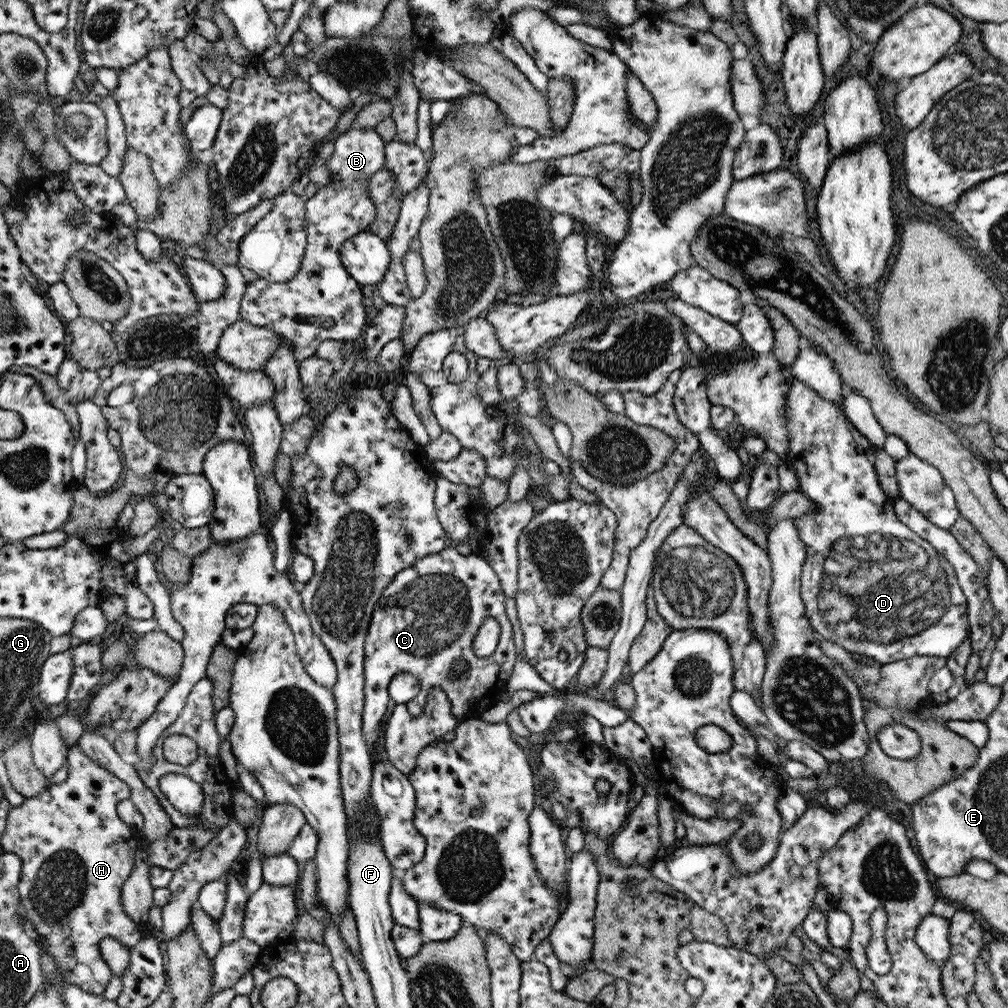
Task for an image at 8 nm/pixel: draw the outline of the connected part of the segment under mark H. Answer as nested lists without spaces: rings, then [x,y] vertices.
[[[76,742],[67,754],[66,780],[48,786],[38,796],[25,799],[22,806],[12,807],[1,838],[3,852],[18,854],[22,859],[17,889],[25,920],[41,938],[46,954],[61,962],[66,983],[74,983],[91,995],[102,995],[113,976],[110,964],[102,955],[101,942],[105,938],[116,938],[116,942],[132,947],[146,936],[146,926],[134,922],[121,903],[125,881],[136,866],[138,838],[117,813],[117,806],[126,798],[130,799],[131,793],[126,781],[93,761]]]

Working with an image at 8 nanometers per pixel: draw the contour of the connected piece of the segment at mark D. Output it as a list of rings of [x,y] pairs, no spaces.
[[[794,380],[792,388],[785,402],[787,410],[786,427],[788,427],[788,451],[783,460],[788,468],[792,468],[800,487],[798,492],[806,500],[812,500],[814,507],[795,518],[795,525],[800,538],[807,546],[807,558],[801,573],[801,599],[804,601],[806,614],[813,630],[818,636],[842,646],[848,652],[871,663],[885,665],[914,656],[947,658],[958,648],[959,644],[970,634],[969,618],[967,615],[967,600],[963,595],[954,568],[945,560],[944,556],[934,550],[933,546],[912,532],[903,522],[898,520],[894,510],[894,498],[884,494],[874,470],[876,451],[880,450],[872,442],[868,442],[856,427],[852,425],[843,413],[840,405],[830,399],[822,398],[815,390],[806,386],[805,382]]]

